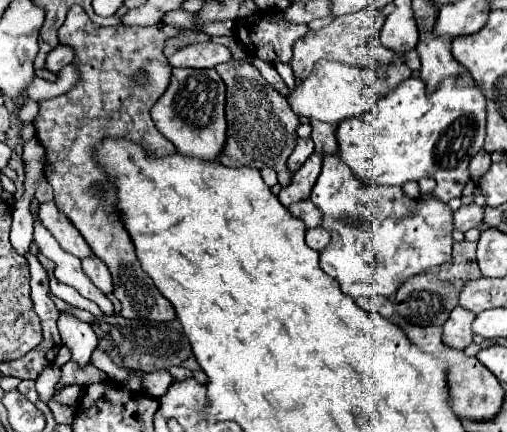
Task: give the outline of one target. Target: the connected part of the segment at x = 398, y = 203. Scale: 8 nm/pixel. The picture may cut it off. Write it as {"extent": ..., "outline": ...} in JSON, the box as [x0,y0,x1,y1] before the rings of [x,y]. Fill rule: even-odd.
{"extent":[311,153,453,299],"outline":[[[339,153],[323,157],[321,175],[311,191],[311,201],[323,213],[323,227],[331,235],[331,243],[321,251],[319,265],[321,269],[339,281],[341,291],[353,299],[357,297],[389,297],[413,275],[419,275],[431,267],[451,261],[453,245],[453,211],[447,203],[435,199],[431,193],[411,199],[403,193],[401,187],[387,187],[359,181],[353,171],[339,159]]]}

